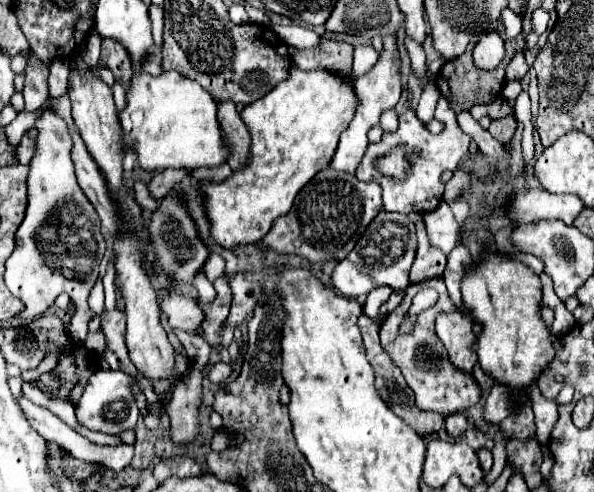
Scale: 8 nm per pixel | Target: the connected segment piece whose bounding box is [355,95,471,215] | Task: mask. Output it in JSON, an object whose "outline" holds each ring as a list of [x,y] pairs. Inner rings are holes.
{"outline":[[[441,95],[437,107],[435,110],[434,118],[444,124],[444,129],[439,135],[431,135],[425,125],[417,119],[415,111],[407,109],[405,113],[399,115],[399,129],[393,131],[393,133],[384,132],[380,142],[369,143],[357,171],[355,171],[355,177],[361,179],[361,181],[377,181],[381,187],[383,187],[383,209],[385,211],[399,211],[399,213],[427,213],[427,211],[433,211],[439,207],[439,203],[443,201],[443,185],[441,185],[441,173],[451,169],[451,167],[457,167],[461,159],[467,155],[469,145],[471,145],[471,135],[463,135],[463,131],[459,129],[457,121],[455,121],[455,115],[451,104],[447,101],[446,97]],[[399,143],[405,143],[407,149],[415,149],[419,151],[415,155],[415,159],[411,157],[411,171],[407,175],[407,179],[403,181],[397,181],[397,179],[391,179],[391,177],[385,177],[381,175],[379,171],[375,171],[375,157],[377,155],[385,155],[387,151],[391,151],[395,145]]]}

